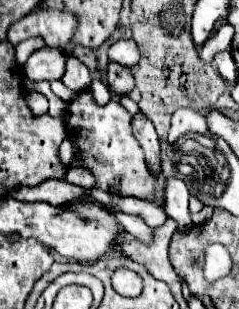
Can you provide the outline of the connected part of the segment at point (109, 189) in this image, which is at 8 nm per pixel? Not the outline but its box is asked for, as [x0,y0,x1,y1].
[64,91,162,207]

